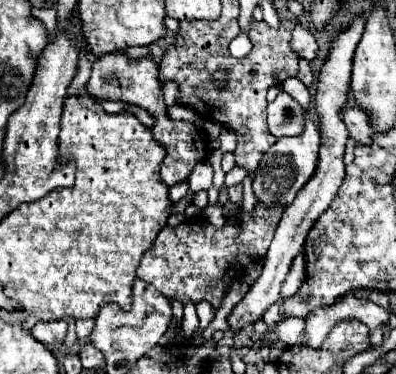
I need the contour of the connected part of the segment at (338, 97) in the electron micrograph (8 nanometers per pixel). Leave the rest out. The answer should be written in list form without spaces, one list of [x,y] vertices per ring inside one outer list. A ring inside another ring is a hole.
[[[361,17],[355,19],[355,23],[339,33],[339,37],[333,41],[331,51],[329,51],[329,59],[325,61],[321,75],[319,75],[319,87],[317,87],[317,97],[315,97],[315,109],[317,115],[321,119],[321,151],[319,151],[319,165],[315,175],[311,177],[311,181],[307,181],[307,185],[299,191],[299,197],[295,197],[295,201],[283,211],[283,217],[277,225],[275,237],[271,241],[271,247],[267,251],[267,257],[263,259],[263,273],[261,277],[251,285],[251,289],[247,291],[247,295],[233,307],[233,311],[229,313],[227,321],[233,333],[241,331],[245,325],[251,325],[255,321],[259,321],[265,313],[265,309],[273,303],[277,303],[279,291],[281,291],[281,283],[285,281],[289,269],[291,269],[291,261],[297,253],[303,251],[307,233],[311,229],[311,225],[315,223],[315,219],[327,209],[327,205],[333,201],[343,175],[345,175],[345,165],[343,165],[343,153],[345,153],[345,143],[349,139],[347,127],[343,123],[343,105],[347,103],[347,93],[349,93],[349,83],[351,83],[351,65],[353,65],[353,53],[355,47],[363,35],[363,25],[365,21]]]

